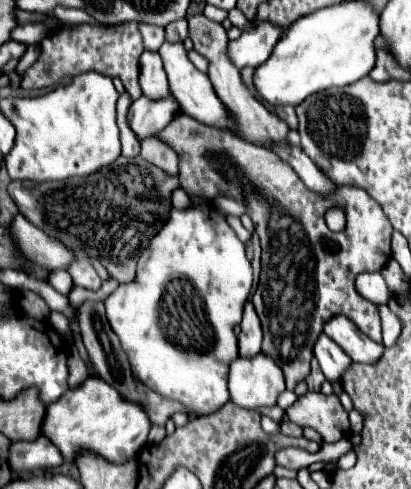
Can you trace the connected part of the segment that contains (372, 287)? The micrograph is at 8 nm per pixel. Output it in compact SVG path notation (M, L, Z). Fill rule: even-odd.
M363 272L363 274L359 274L355 286L357 286L357 292L363 298L367 298L369 302L373 302L373 304L387 304L389 294L391 294L387 290L385 280L383 280L383 276L379 272Z

